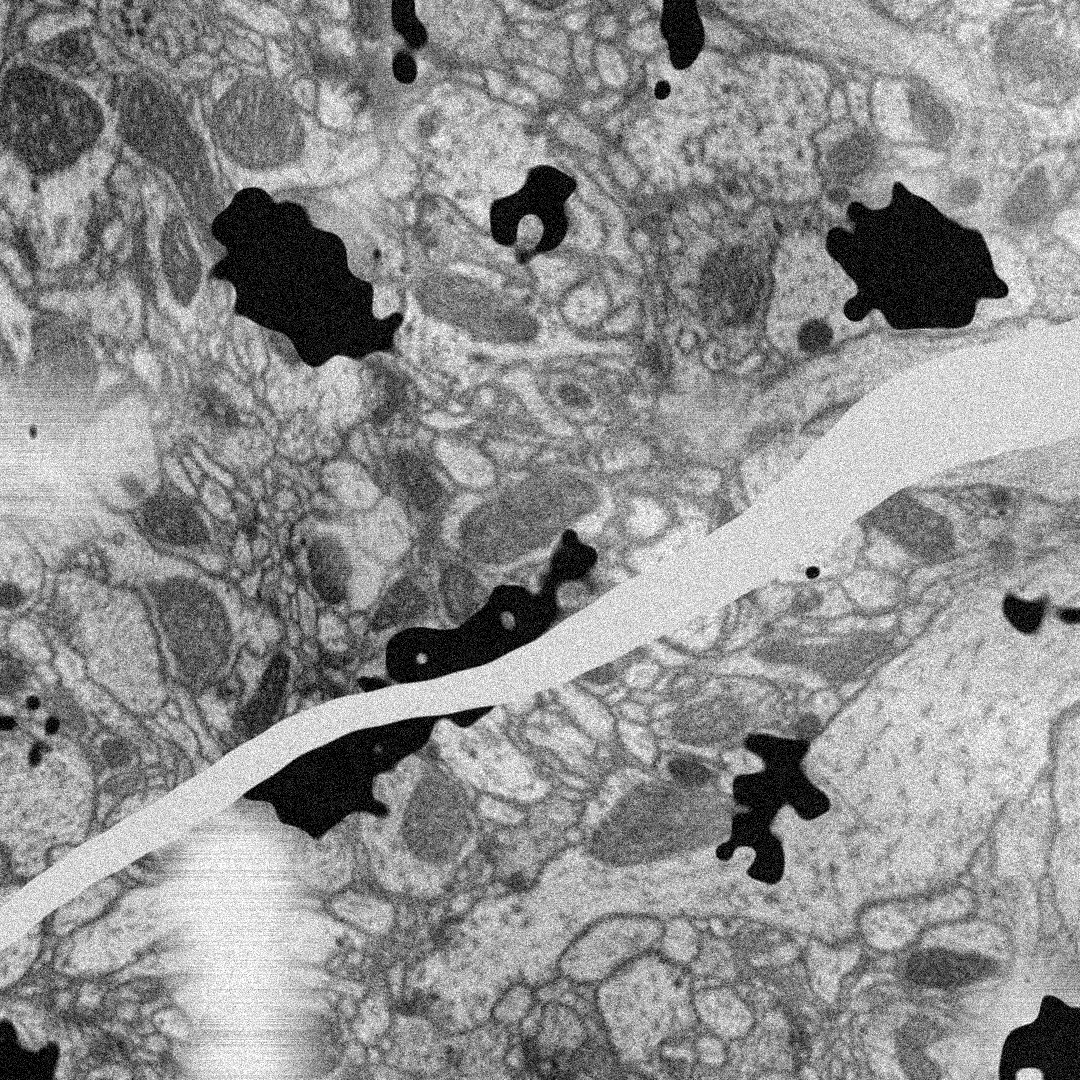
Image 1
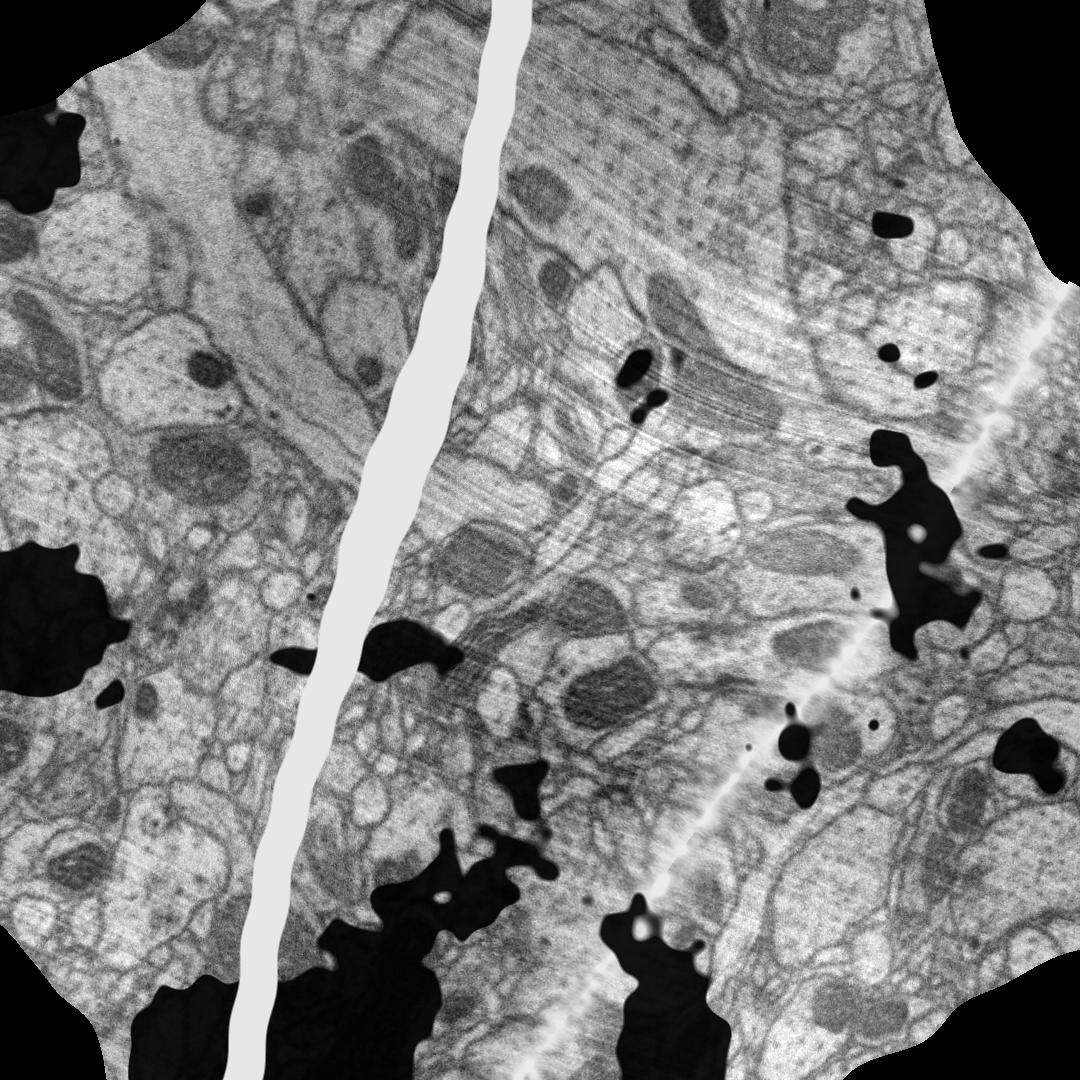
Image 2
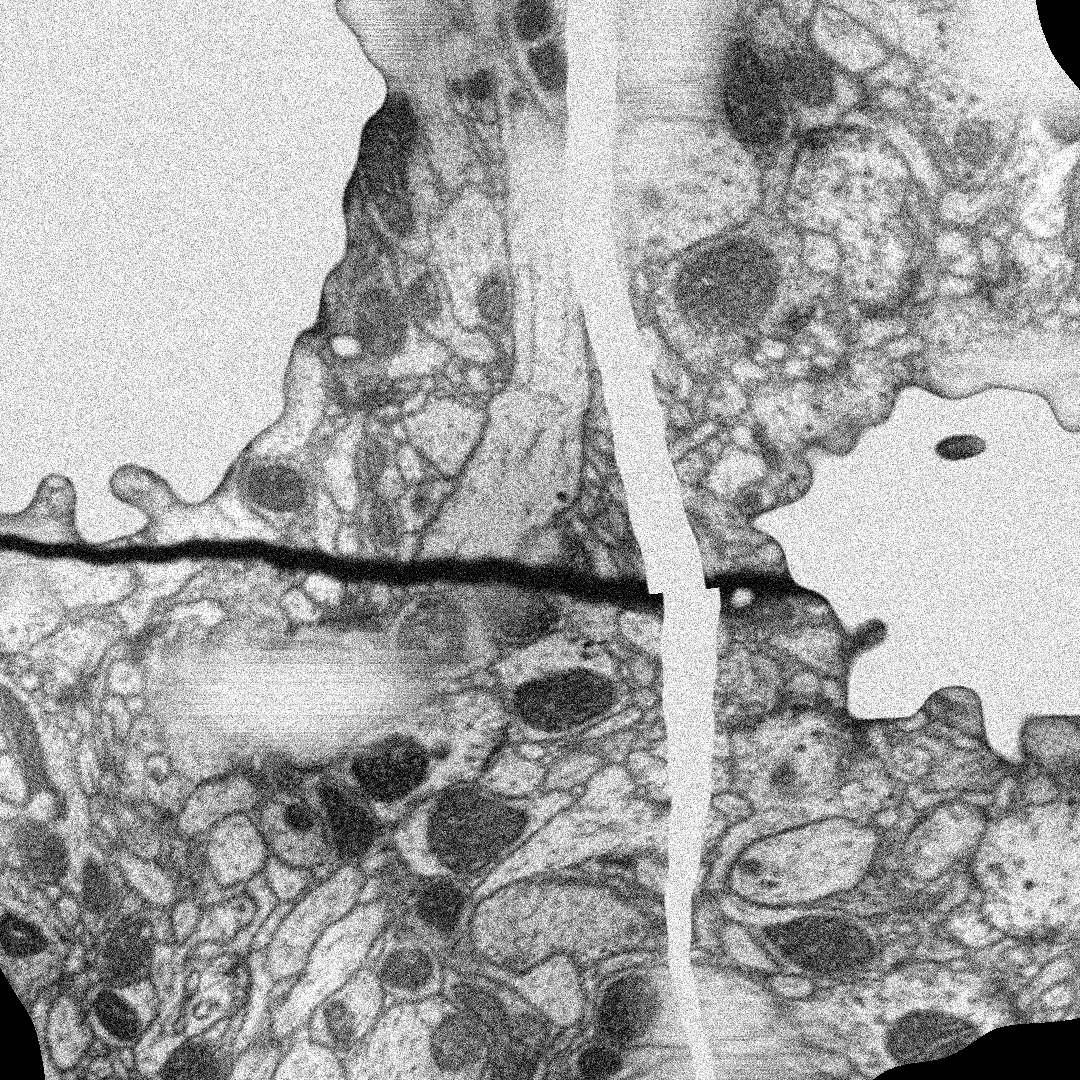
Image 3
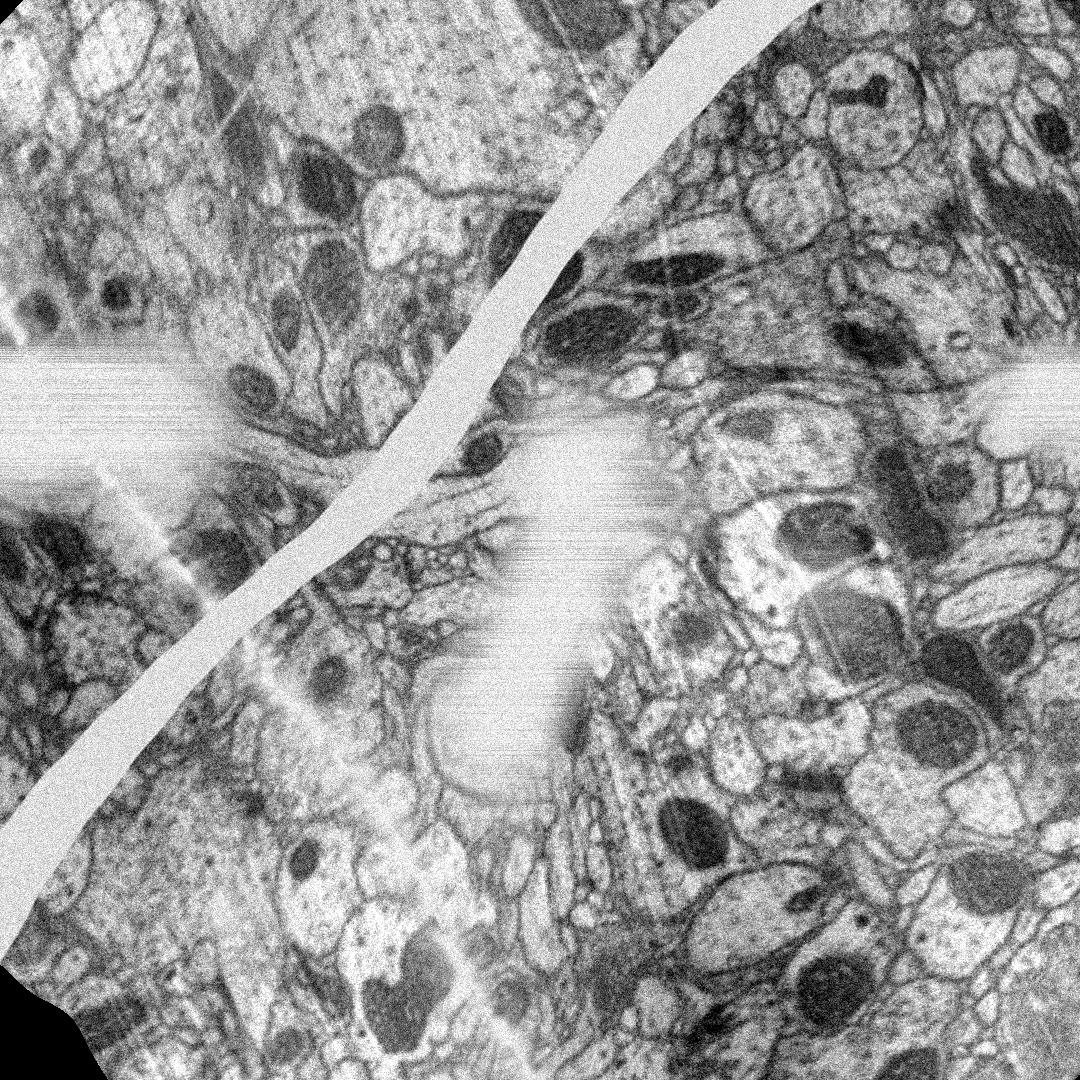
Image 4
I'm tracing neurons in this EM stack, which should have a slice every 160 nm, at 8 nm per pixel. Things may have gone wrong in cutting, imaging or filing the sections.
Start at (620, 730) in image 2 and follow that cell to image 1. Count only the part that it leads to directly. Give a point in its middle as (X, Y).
(308, 613)

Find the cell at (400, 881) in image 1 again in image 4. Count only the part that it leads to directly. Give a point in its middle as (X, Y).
(775, 437)

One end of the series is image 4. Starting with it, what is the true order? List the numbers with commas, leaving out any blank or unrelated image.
4, 3, 2, 1

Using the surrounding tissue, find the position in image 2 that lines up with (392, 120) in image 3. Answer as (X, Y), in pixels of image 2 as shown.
(361, 164)

